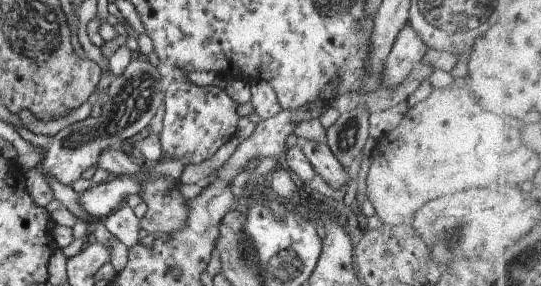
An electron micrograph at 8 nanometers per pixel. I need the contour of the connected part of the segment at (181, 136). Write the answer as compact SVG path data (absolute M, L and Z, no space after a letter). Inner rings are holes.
M173 67L173 76L165 86L161 131L158 132L161 156L179 160L183 166L200 164L232 138L237 126L237 105L224 89L217 86L197 86L187 80L185 70Z

